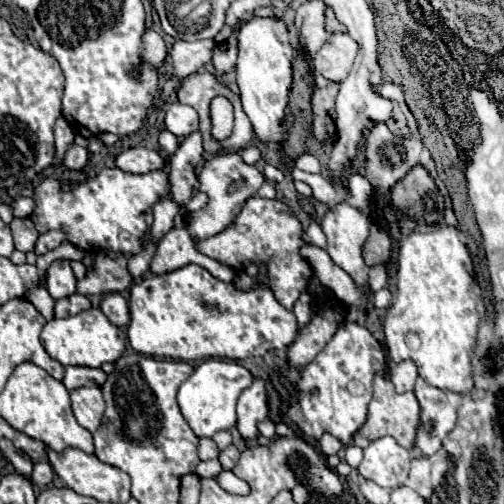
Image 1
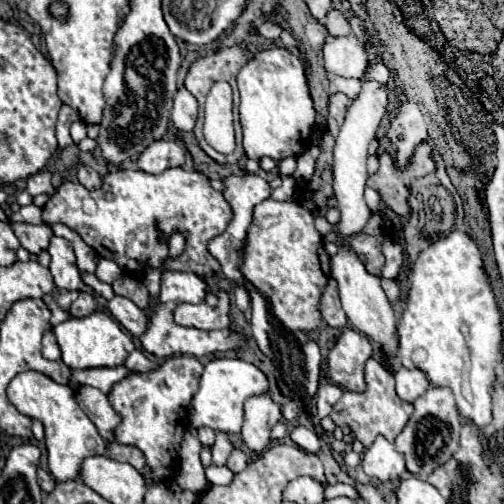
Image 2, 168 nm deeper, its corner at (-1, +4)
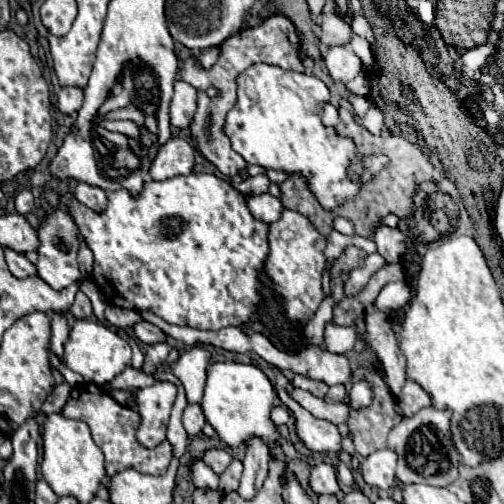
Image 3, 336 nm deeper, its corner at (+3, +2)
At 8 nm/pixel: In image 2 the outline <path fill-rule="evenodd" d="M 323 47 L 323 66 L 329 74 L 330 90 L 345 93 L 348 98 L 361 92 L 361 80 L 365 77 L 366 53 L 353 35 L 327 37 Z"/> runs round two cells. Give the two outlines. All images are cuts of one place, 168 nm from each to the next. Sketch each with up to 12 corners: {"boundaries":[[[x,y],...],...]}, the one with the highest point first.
{"boundaries":[[[353,35],[327,37],[332,76],[365,77],[366,53]],[[329,75],[330,90],[348,98],[361,92],[360,78]]]}

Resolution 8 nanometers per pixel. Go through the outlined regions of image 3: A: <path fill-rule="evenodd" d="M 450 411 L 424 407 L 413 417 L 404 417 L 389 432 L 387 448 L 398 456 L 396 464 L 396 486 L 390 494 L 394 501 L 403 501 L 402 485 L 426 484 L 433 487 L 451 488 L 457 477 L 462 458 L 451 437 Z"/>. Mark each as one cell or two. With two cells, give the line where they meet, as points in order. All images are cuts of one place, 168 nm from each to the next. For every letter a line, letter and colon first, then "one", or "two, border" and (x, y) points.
A: one

